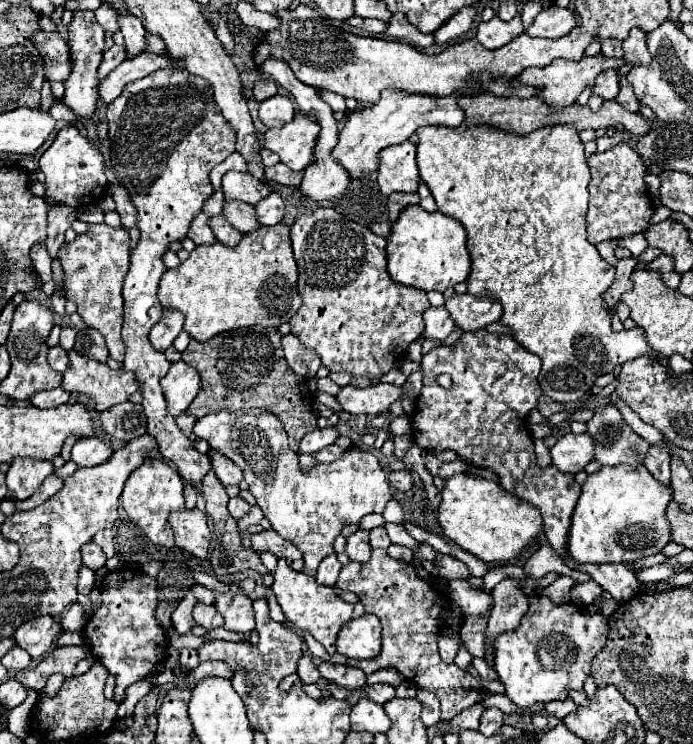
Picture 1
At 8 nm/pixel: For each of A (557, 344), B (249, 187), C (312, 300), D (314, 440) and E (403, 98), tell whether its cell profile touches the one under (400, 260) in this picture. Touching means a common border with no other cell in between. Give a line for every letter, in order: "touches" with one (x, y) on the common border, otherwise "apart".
A: touches (466, 238)
B: apart
C: touches (392, 278)
D: apart
E: apart

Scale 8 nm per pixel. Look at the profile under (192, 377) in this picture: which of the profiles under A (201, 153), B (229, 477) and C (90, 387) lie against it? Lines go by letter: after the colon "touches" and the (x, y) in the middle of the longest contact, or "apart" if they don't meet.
A: touches (164, 394)
B: apart
C: apart

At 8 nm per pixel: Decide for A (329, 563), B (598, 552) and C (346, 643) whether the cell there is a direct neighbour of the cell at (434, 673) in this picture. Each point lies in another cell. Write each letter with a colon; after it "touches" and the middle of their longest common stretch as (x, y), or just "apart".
A: touches (338, 575)
B: apart
C: touches (380, 637)

